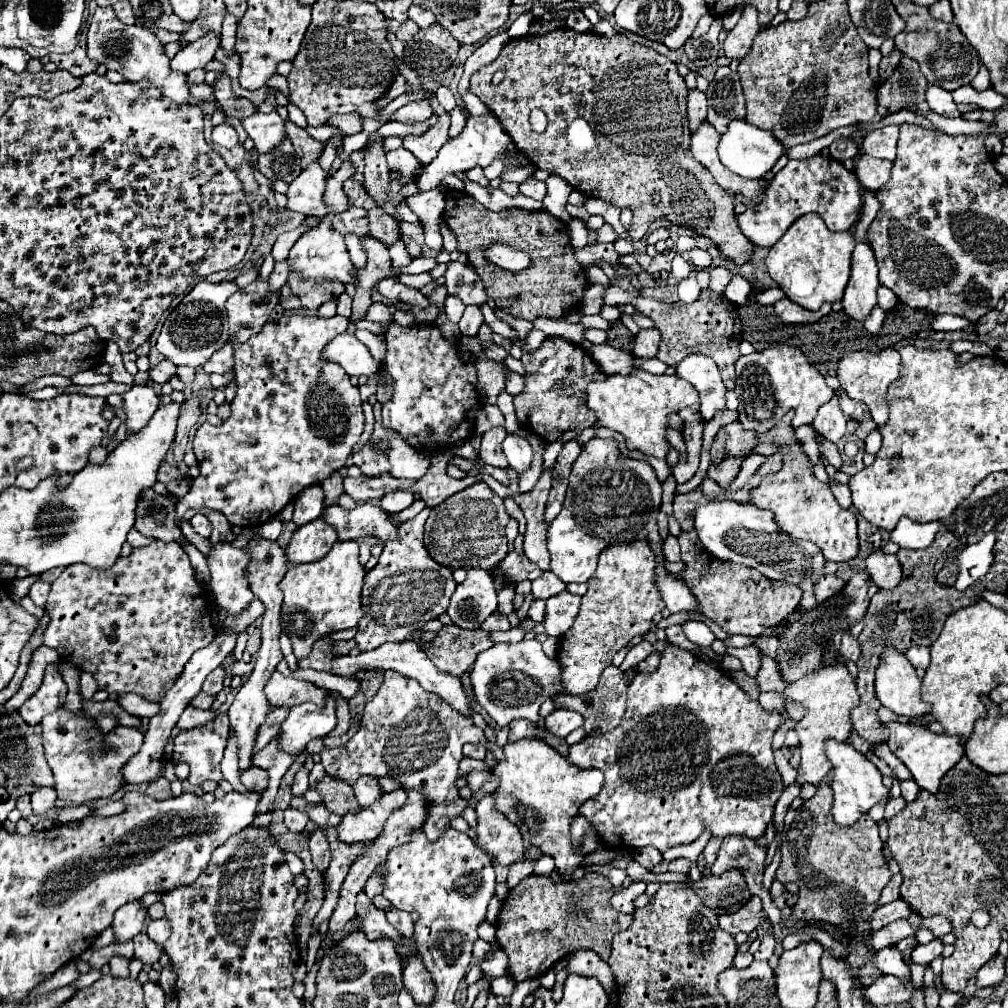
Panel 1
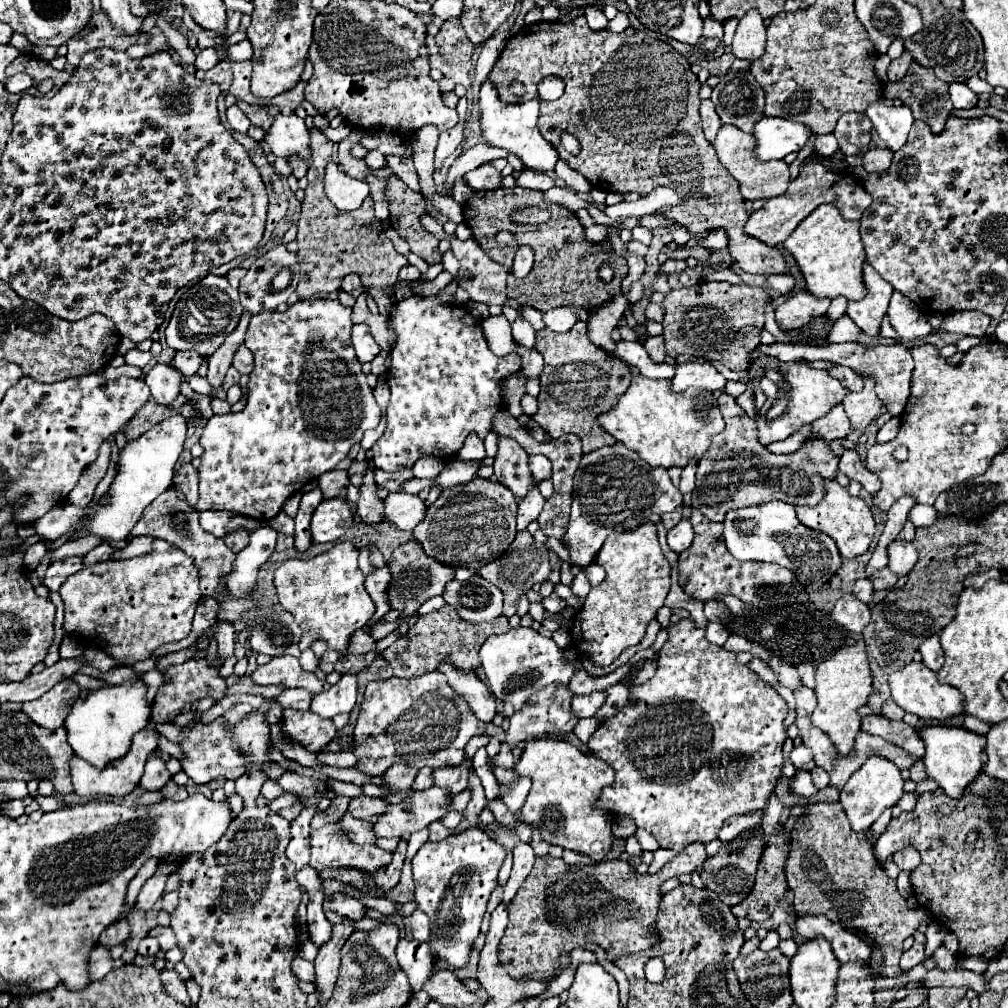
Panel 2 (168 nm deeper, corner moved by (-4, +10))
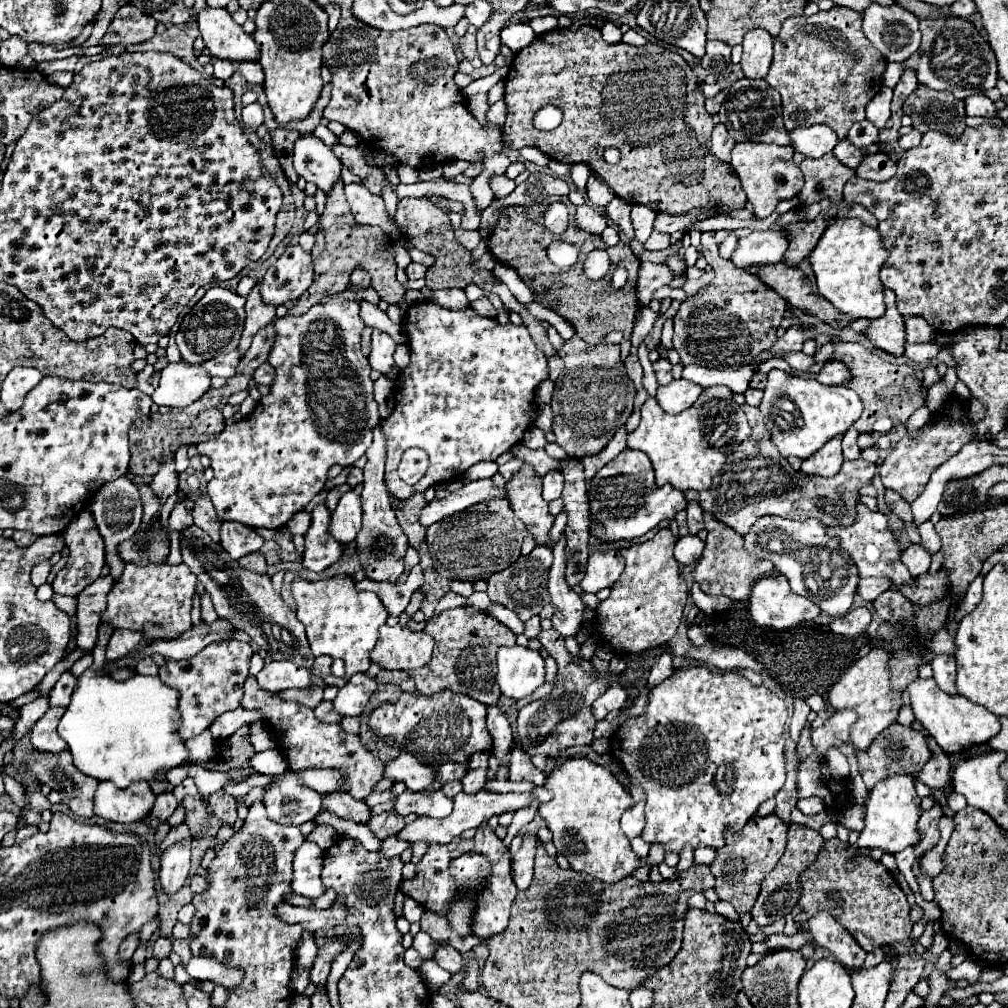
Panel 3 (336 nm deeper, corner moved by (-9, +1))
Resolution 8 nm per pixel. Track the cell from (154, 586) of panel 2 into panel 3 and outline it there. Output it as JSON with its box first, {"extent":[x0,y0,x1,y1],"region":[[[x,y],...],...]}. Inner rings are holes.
{"extent":[103,563,197,635],"region":[[[127,563],[121,581],[113,585],[107,595],[107,611],[103,613],[103,621],[109,621],[113,627],[129,627],[143,633],[143,625],[153,621],[165,629],[169,635],[181,635],[191,627],[191,597],[195,595],[197,577],[191,569],[181,565],[133,565]]]}

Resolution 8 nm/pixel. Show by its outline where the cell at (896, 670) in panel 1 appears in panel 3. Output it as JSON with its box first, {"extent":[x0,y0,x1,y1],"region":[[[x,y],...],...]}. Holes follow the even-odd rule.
{"extent":[907,679,1001,753],"region":[[[915,679],[907,687],[911,697],[911,707],[915,713],[915,719],[935,737],[939,747],[945,753],[961,753],[973,745],[987,743],[1001,731],[999,717],[989,713],[989,709],[971,703],[969,699],[957,695],[947,695],[941,689],[937,689],[937,683],[933,679]]]}

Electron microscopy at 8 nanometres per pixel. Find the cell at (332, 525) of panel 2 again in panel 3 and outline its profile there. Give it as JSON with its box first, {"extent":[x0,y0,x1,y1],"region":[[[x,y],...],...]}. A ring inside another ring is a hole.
{"extent":[331,489,361,545],"region":[[[351,489],[341,497],[337,509],[331,515],[331,535],[337,541],[343,541],[343,545],[353,543],[355,535],[361,529],[361,515],[361,495]]]}

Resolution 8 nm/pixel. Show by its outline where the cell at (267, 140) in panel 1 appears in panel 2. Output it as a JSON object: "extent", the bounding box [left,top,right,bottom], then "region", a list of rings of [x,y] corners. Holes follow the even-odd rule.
{"extent":[264,114,310,160],"region":[[[276,114],[272,126],[264,134],[264,142],[270,146],[274,156],[302,154],[302,158],[310,160],[308,128],[296,114]]]}

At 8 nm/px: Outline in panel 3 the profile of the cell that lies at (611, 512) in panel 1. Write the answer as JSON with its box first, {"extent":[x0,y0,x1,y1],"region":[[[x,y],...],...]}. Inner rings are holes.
{"extent":[589,449,687,541],"region":[[[625,449],[591,479],[589,505],[591,517],[597,517],[597,521],[603,523],[607,537],[619,541],[641,537],[649,529],[657,527],[663,519],[673,519],[681,509],[687,507],[687,501],[675,487],[655,485],[651,461],[643,451]]]}

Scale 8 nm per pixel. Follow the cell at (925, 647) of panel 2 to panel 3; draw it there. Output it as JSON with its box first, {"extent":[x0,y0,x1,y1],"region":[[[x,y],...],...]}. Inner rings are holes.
{"extent":[933,655,957,695],"region":[[[935,655],[933,657],[933,679],[937,681],[937,685],[949,693],[949,695],[957,695],[955,689],[955,659],[949,655]]]}

